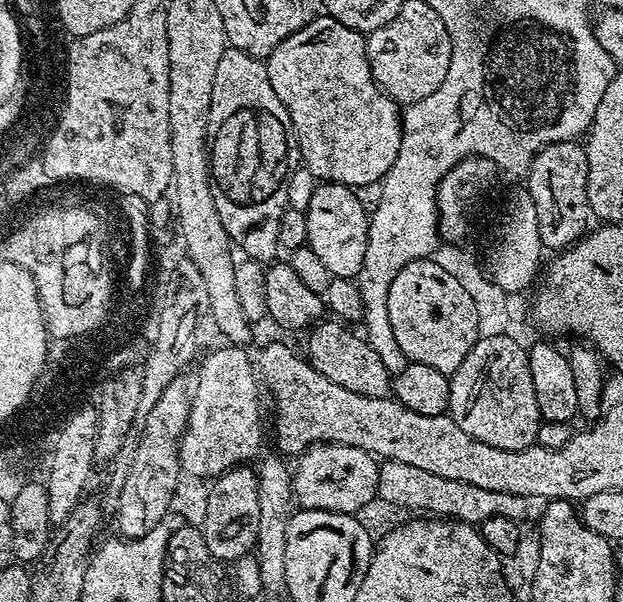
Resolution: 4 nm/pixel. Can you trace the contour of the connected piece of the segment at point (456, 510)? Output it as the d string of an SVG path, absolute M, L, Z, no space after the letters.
M381 461L379 465L379 487L377 496L395 503L406 511L418 509L421 515L436 515L441 519L480 523L492 517L502 517L515 522L528 511L530 502L519 495L507 495L503 491L483 491L483 487L471 487L455 479L443 479L423 471L420 467L410 467L408 463L398 461Z

